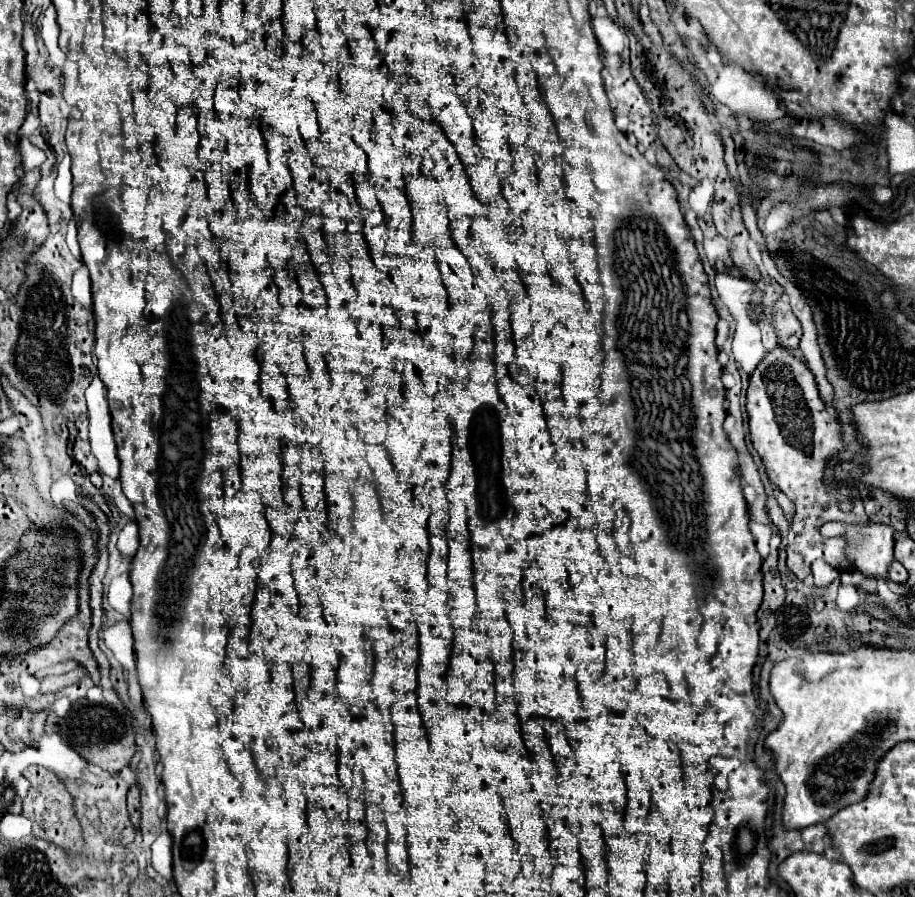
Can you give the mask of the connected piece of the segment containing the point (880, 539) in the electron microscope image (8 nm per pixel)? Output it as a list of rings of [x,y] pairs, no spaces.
[[[826,523],[822,533],[828,537],[844,535],[848,537],[850,545],[850,559],[856,567],[870,579],[888,579],[890,563],[894,561],[894,529],[886,525],[868,525],[866,529],[850,529],[848,525],[840,523]]]

